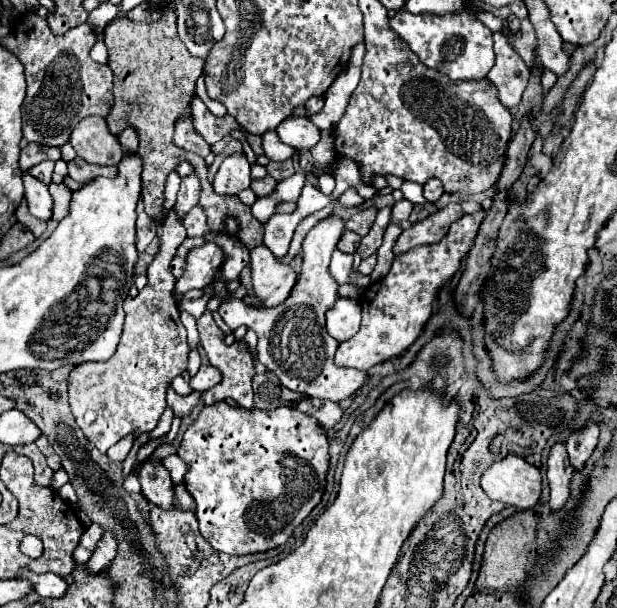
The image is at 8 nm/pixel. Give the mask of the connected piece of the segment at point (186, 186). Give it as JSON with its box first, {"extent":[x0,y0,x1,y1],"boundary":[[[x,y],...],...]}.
{"extent":[175,172,201,216],"boundary":[[[191,172],[189,176],[185,176],[181,180],[181,188],[179,188],[179,194],[177,194],[177,202],[175,202],[175,208],[181,216],[185,216],[197,202],[199,202],[199,194],[201,194],[201,182],[197,178],[195,172]]]}

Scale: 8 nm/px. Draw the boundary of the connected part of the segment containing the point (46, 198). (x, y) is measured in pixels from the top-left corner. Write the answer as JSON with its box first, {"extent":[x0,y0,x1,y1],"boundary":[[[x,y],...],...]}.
{"extent":[23,172,53,220],"boundary":[[[23,172],[23,184],[25,184],[25,200],[29,206],[29,212],[41,220],[49,220],[53,200],[47,186],[27,172]]]}

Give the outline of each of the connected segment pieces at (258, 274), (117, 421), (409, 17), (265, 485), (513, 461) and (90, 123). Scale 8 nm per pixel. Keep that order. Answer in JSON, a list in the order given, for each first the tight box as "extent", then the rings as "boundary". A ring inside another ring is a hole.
[{"extent":[251,246,295,308],"boundary":[[[265,246],[253,248],[251,258],[261,258],[261,262],[251,262],[253,294],[263,302],[263,306],[271,308],[281,304],[295,286],[295,270],[287,264],[279,264]]]},{"extent":[69,210,187,452],"boundary":[[[171,210],[165,222],[159,228],[159,248],[153,258],[153,262],[147,268],[147,280],[149,284],[139,292],[135,300],[125,300],[125,326],[121,340],[117,344],[115,354],[107,362],[83,362],[75,366],[75,370],[69,376],[69,404],[71,412],[79,424],[79,428],[85,432],[89,442],[99,448],[101,452],[107,452],[115,442],[125,438],[127,434],[139,430],[147,432],[153,430],[165,410],[165,390],[167,382],[173,380],[175,376],[183,374],[187,368],[187,332],[179,320],[179,308],[177,302],[171,296],[171,290],[175,286],[175,276],[169,270],[169,262],[175,256],[177,246],[187,238],[187,230],[183,222],[179,220],[177,212]]]},{"extent":[389,12,495,82],"boundary":[[[397,12],[393,18],[389,18],[389,26],[409,44],[409,48],[419,56],[419,60],[427,68],[445,72],[455,82],[481,80],[489,74],[489,70],[495,64],[493,36],[491,36],[493,32],[471,14],[435,16],[435,14]]]},{"extent":[177,402,329,556],"boundary":[[[217,402],[199,412],[197,420],[183,434],[177,454],[189,464],[185,488],[195,500],[195,516],[203,538],[217,552],[241,556],[285,544],[303,518],[319,504],[329,464],[329,442],[327,434],[319,430],[319,422],[295,408],[245,410]]]},{"extent":[481,454,541,510],"boundary":[[[509,454],[483,472],[481,488],[491,500],[525,510],[541,498],[541,474],[525,458]]]},{"extent":[69,116,123,166],"boundary":[[[89,116],[87,120],[81,120],[71,132],[69,142],[77,156],[91,164],[117,166],[123,156],[119,138],[107,130],[107,124],[101,120],[101,116]]]}]

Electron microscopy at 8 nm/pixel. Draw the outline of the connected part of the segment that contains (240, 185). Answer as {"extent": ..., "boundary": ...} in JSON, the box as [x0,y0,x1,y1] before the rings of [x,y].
{"extent":[213,152,251,194],"boundary":[[[235,152],[227,156],[213,180],[213,188],[217,194],[239,194],[249,184],[251,184],[249,162],[243,152]]]}

